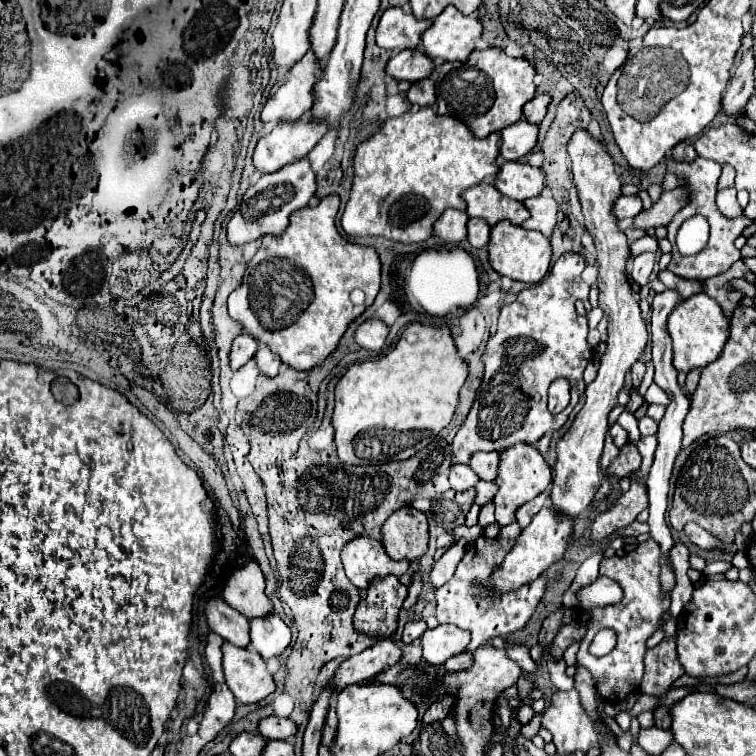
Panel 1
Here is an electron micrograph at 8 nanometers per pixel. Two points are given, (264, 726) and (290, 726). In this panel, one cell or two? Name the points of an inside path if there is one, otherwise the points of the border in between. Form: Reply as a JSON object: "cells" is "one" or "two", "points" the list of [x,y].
{"cells":"one","points":[[272,730]]}

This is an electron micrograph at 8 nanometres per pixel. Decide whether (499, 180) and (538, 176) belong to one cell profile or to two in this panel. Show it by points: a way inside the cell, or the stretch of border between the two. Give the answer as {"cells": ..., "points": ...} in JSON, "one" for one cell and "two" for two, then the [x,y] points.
{"cells":"one","points":[[503,187],[510,185],[520,179],[533,184]]}

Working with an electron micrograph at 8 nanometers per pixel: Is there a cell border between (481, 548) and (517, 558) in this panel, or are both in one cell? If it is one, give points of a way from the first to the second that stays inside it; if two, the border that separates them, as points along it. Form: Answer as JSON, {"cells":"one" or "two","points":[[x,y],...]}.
{"cells":"two","points":[[493,595],[491,593],[493,585],[489,580],[489,576],[493,568],[500,565],[504,557],[510,552],[515,540]]}

